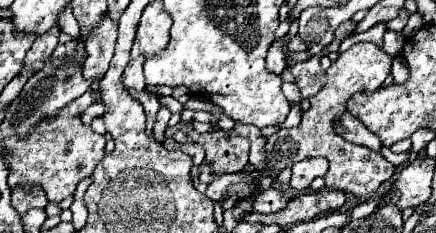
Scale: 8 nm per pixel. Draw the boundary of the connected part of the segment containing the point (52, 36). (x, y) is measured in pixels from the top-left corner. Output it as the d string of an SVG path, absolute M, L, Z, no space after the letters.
M52 26L46 34L42 34L40 38L36 38L36 42L32 44L32 50L26 54L24 58L24 66L32 66L34 70L42 68L42 62L46 58L50 58L50 54L54 52L54 48L58 46L58 36L60 36L60 26Z

